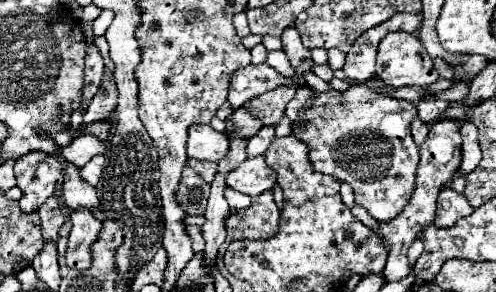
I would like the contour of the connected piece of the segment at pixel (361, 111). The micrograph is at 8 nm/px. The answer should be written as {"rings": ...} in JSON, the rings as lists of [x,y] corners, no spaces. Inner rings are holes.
{"rings":[[[350,85],[346,91],[314,91],[314,101],[310,107],[304,107],[298,111],[296,121],[292,123],[292,133],[308,145],[308,153],[310,153],[310,161],[312,167],[318,173],[326,173],[336,177],[338,181],[348,183],[354,189],[354,201],[358,205],[362,205],[378,223],[388,223],[394,217],[398,217],[398,213],[402,213],[402,209],[408,205],[412,191],[414,191],[414,179],[416,179],[416,169],[418,165],[402,165],[396,161],[408,161],[410,157],[414,157],[414,149],[392,149],[392,133],[384,129],[380,129],[380,141],[376,141],[376,127],[380,123],[388,123],[386,115],[390,113],[398,113],[402,117],[402,123],[406,123],[406,127],[410,125],[410,121],[416,117],[416,105],[412,105],[410,101],[400,101],[382,93],[372,91],[372,87],[368,85]],[[300,117],[304,117],[304,121],[308,121],[308,129],[300,129],[298,121]]]}

